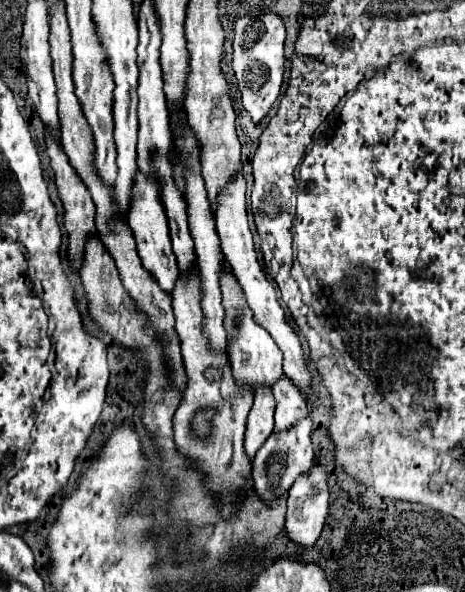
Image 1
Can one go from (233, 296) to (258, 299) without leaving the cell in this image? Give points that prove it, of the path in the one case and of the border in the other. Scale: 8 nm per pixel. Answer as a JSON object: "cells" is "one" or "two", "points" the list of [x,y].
{"cells":"two","points":[[229,268],[233,275],[237,276],[257,323],[260,323],[261,327],[264,327],[269,332],[269,335],[273,337],[279,349],[281,349]]}

